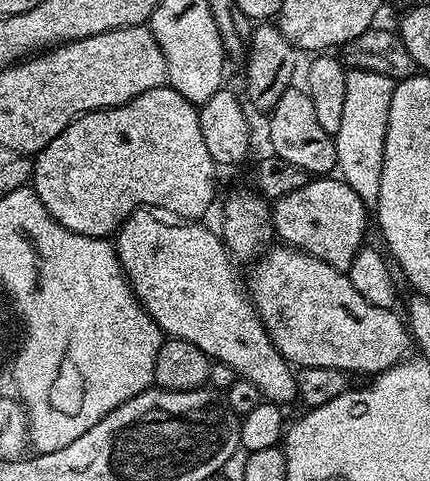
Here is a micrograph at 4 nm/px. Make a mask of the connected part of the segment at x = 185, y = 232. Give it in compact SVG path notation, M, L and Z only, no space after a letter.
M138 209L132 211L129 216L121 222L121 228L115 232L115 246L117 249L117 259L121 263L121 267L125 270L125 277L129 281L129 287L135 293L135 297L143 305L143 309L156 321L159 329L170 339L182 339L183 341L191 341L191 345L196 345L199 349L203 349L203 353L209 355L210 360L229 365L237 377L251 381L259 389L262 400L275 403L278 405L286 405L291 401L294 402L298 398L294 368L289 362L281 356L279 349L275 349L275 345L271 341L271 337L265 329L265 323L257 316L257 308L254 307L249 292L243 286L243 279L237 276L235 260L230 255L229 250L225 247L225 241L221 238L216 230L213 231L209 227L204 227L201 221L169 221L173 223L164 223L160 219L160 214L154 213L149 209Z

